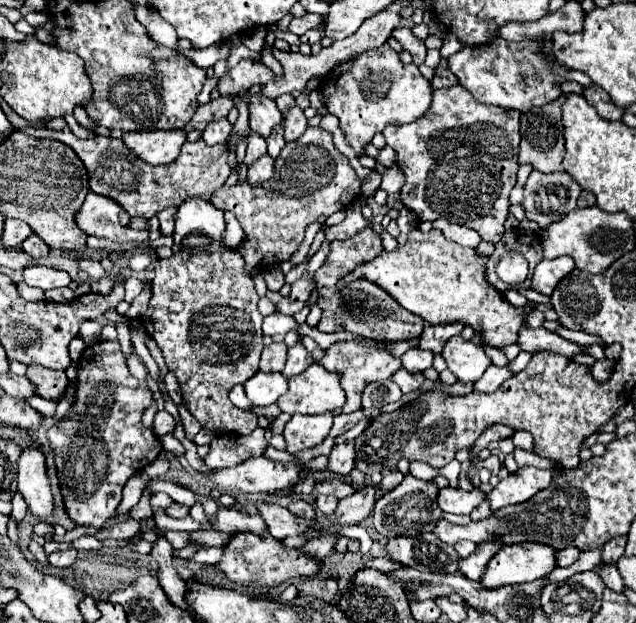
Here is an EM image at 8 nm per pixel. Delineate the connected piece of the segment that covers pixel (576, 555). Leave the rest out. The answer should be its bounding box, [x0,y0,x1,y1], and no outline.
[556,547,580,567]

